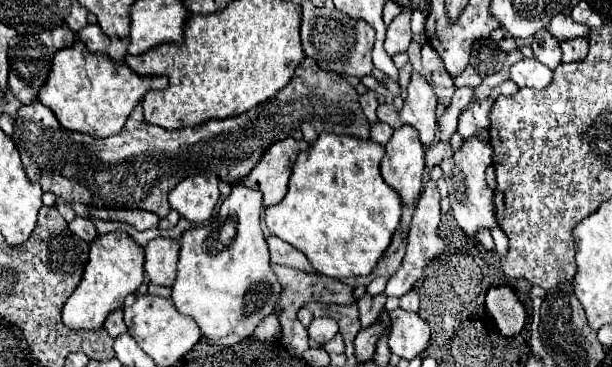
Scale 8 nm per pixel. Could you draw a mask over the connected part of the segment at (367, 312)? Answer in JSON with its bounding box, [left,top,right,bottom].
[358,294,386,328]

